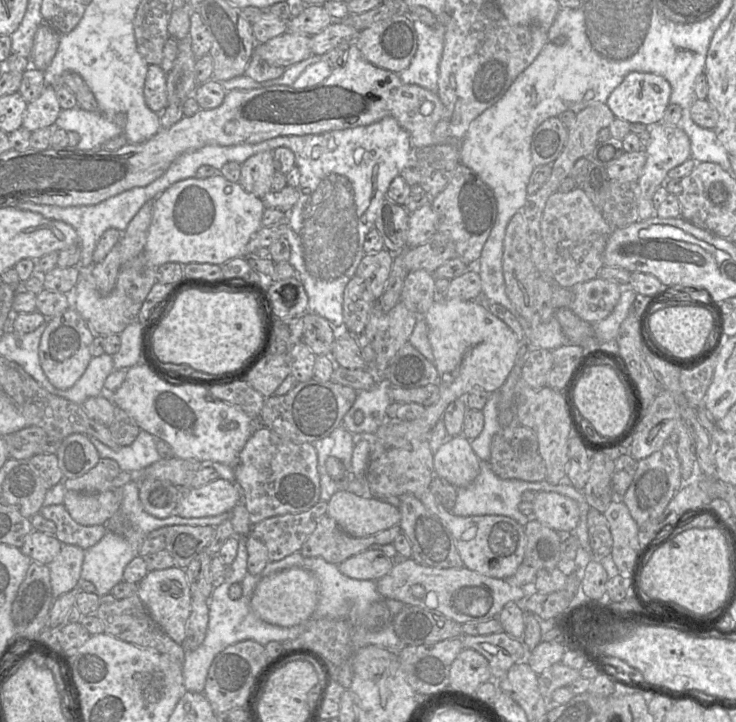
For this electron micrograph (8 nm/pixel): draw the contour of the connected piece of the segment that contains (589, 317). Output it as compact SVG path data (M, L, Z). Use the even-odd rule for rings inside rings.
M597 277L579 283L571 288L572 303L569 309L586 323L596 324L613 311L622 289L616 283Z

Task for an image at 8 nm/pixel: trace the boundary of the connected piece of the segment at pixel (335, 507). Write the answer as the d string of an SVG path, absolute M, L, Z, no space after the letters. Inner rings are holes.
M341 489L328 501L327 515L353 537L365 537L399 525L399 508L383 499Z

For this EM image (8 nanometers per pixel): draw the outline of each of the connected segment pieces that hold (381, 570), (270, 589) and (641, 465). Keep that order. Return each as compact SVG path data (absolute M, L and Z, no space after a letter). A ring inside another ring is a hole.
M367 549L340 563L338 569L345 576L353 579L377 581L388 574L393 565L393 559L382 551Z
M294 567L262 578L252 594L251 608L261 620L267 623L291 627L304 624L314 615L318 599L317 578L306 569Z
M668 441L650 456L638 460L634 479L623 495L622 501L637 524L642 525L646 521L658 517L683 485L676 450Z

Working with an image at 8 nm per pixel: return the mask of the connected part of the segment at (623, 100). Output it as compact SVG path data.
M630 72L607 99L616 118L651 127L662 122L669 105L671 86L662 76Z

